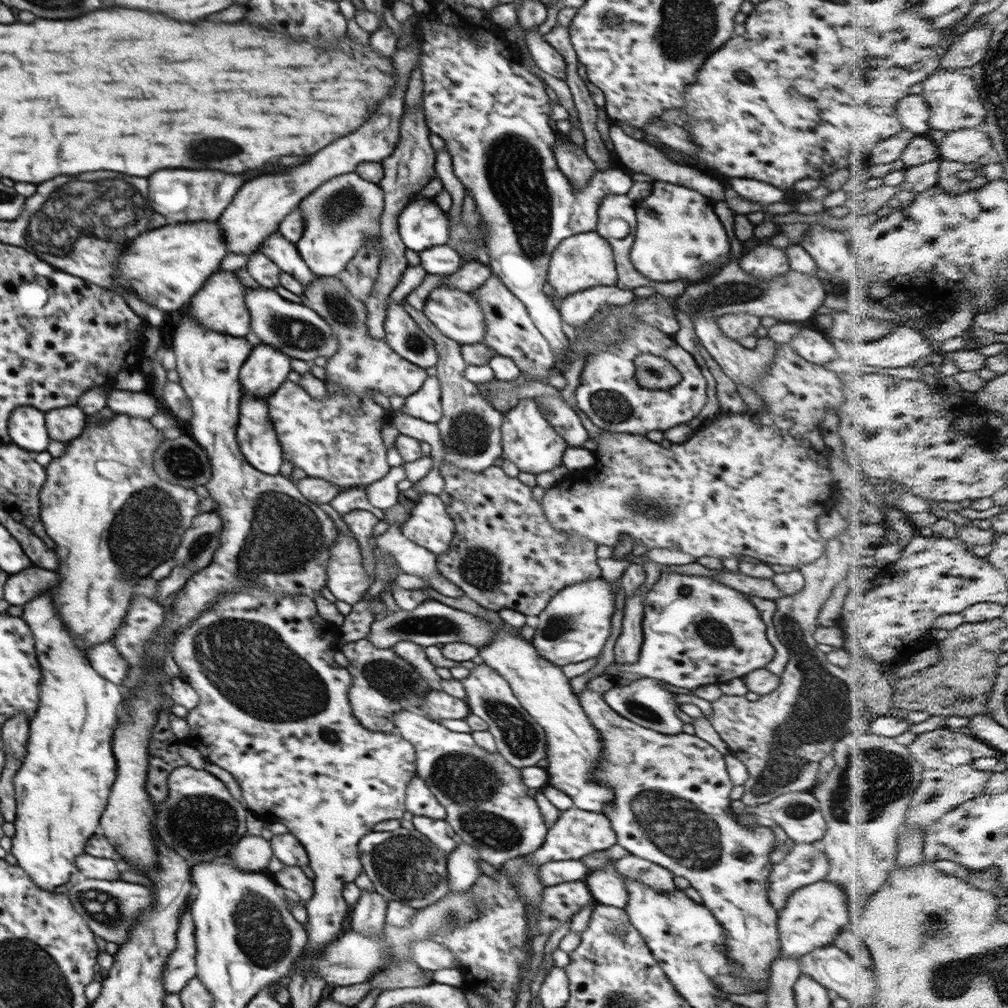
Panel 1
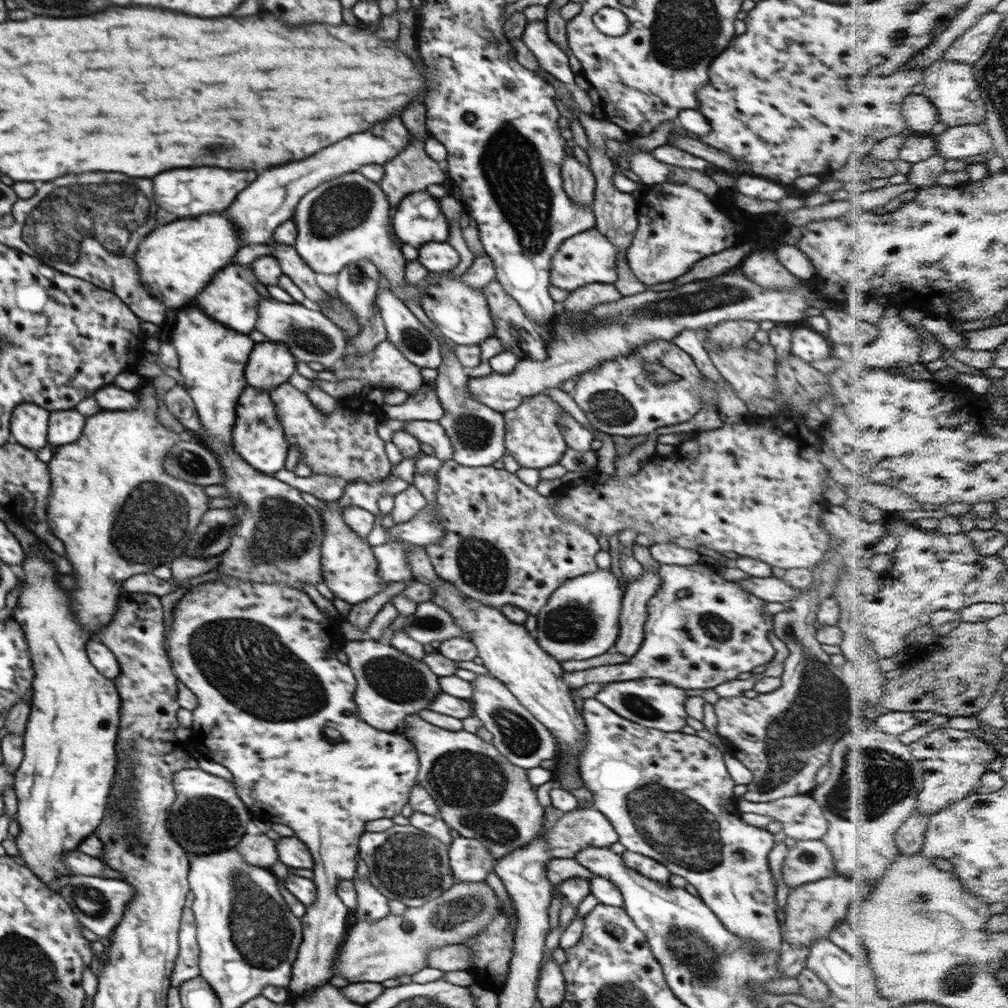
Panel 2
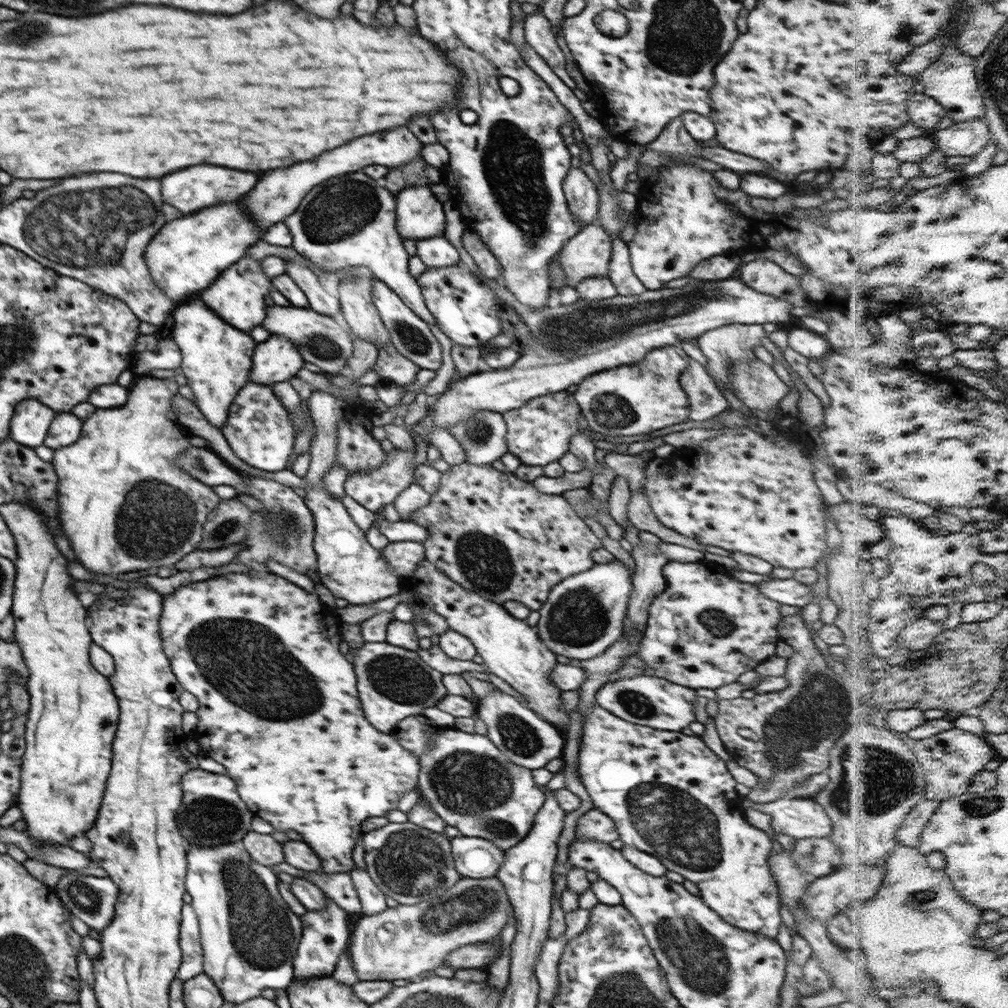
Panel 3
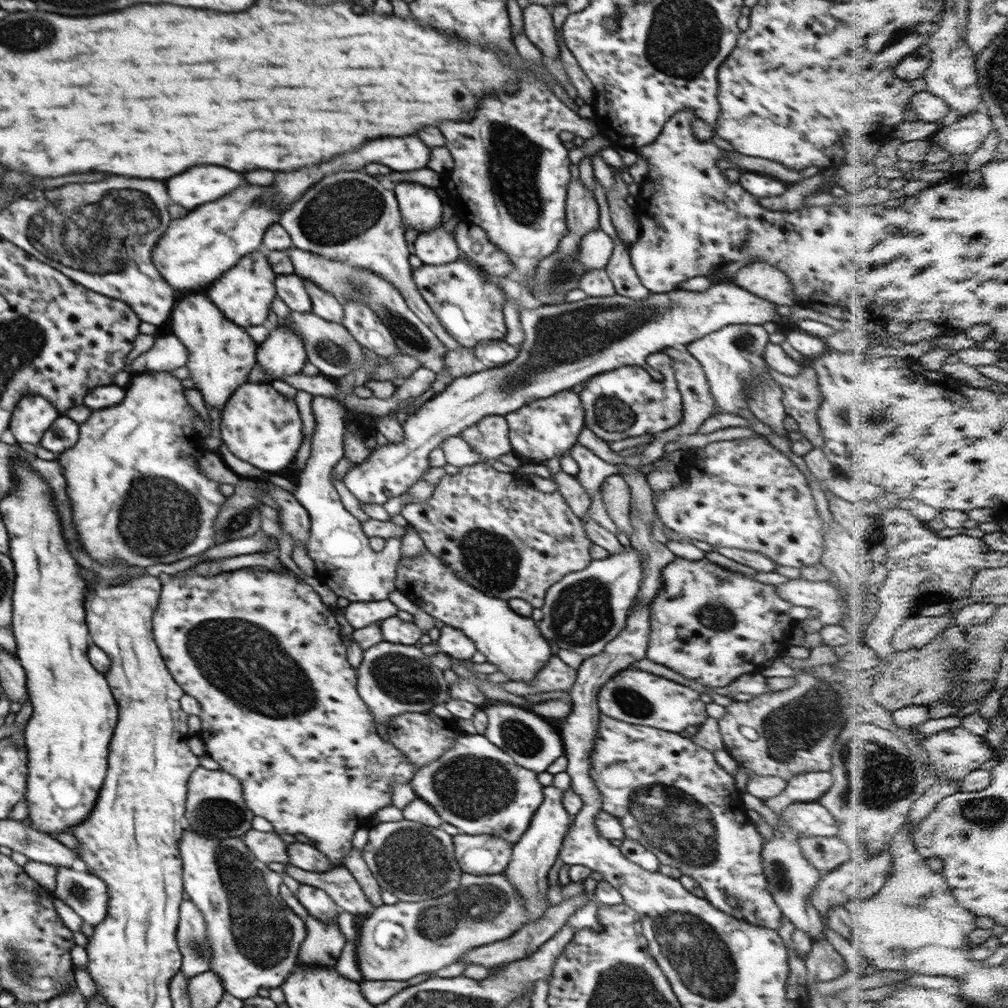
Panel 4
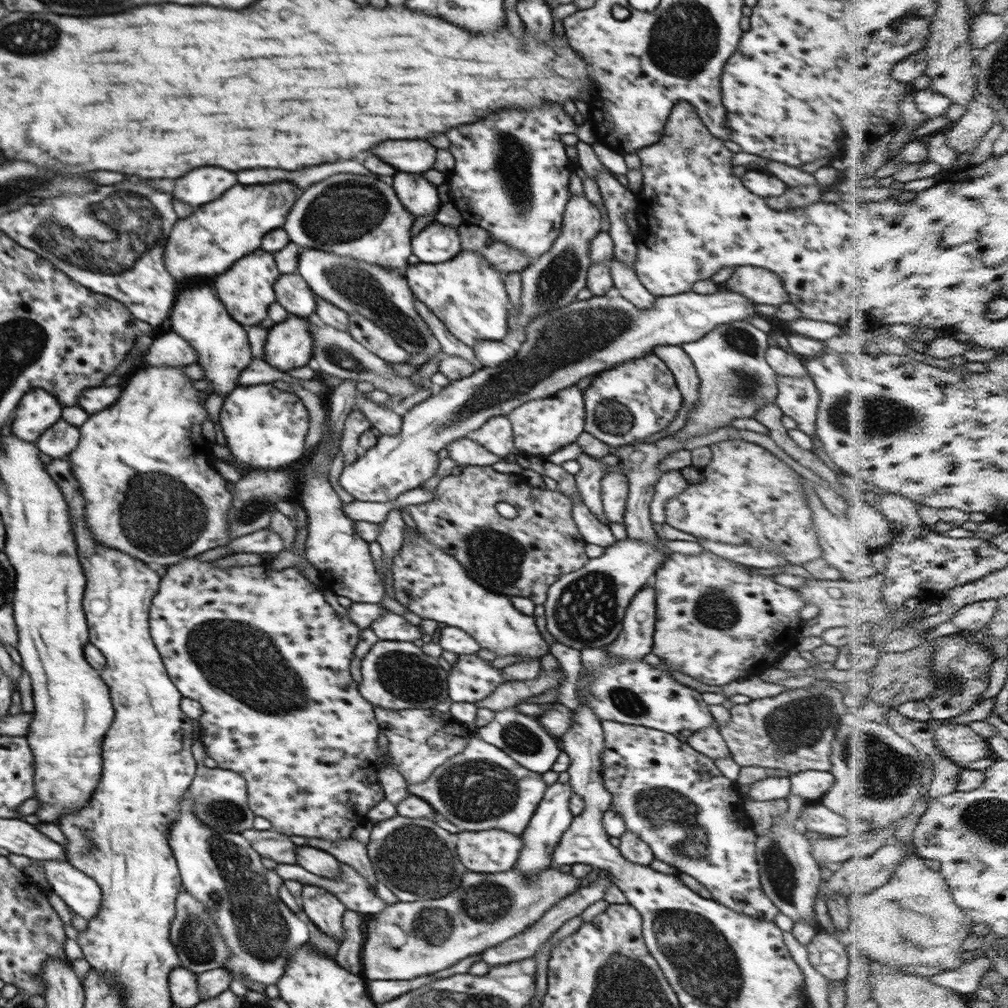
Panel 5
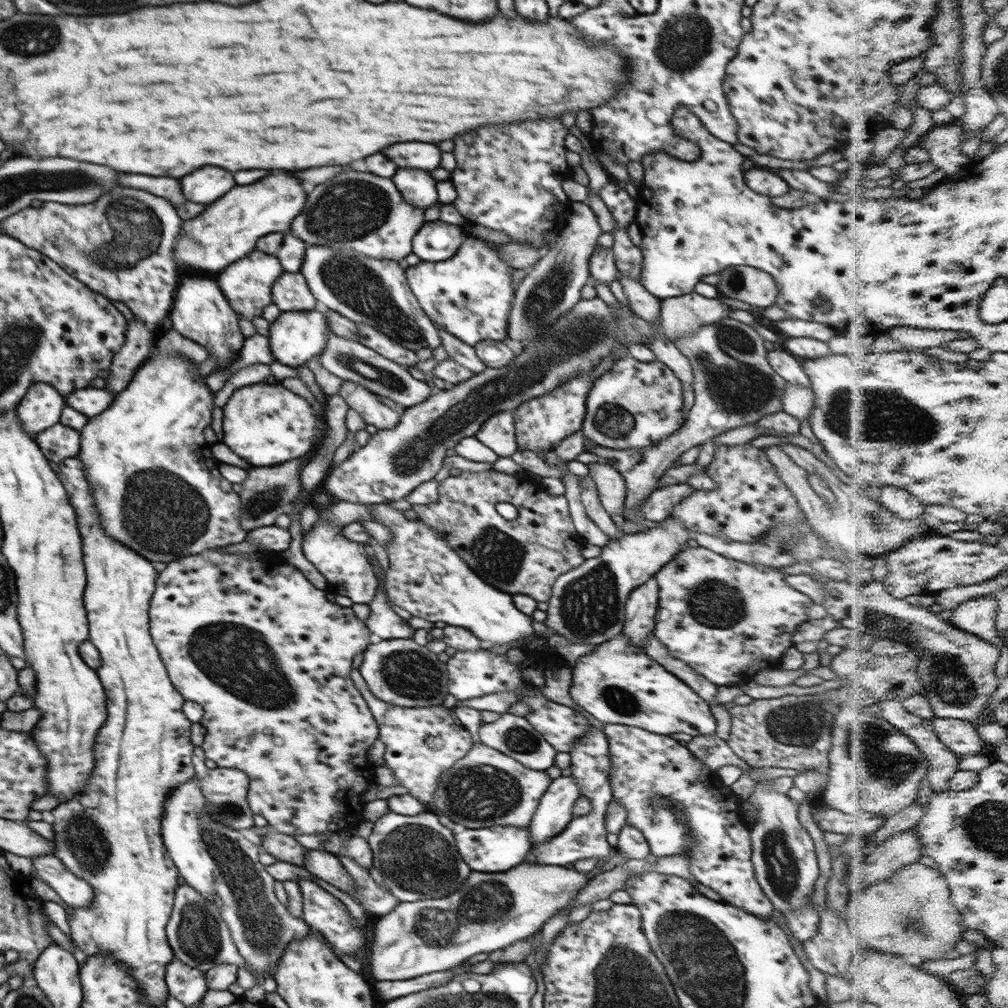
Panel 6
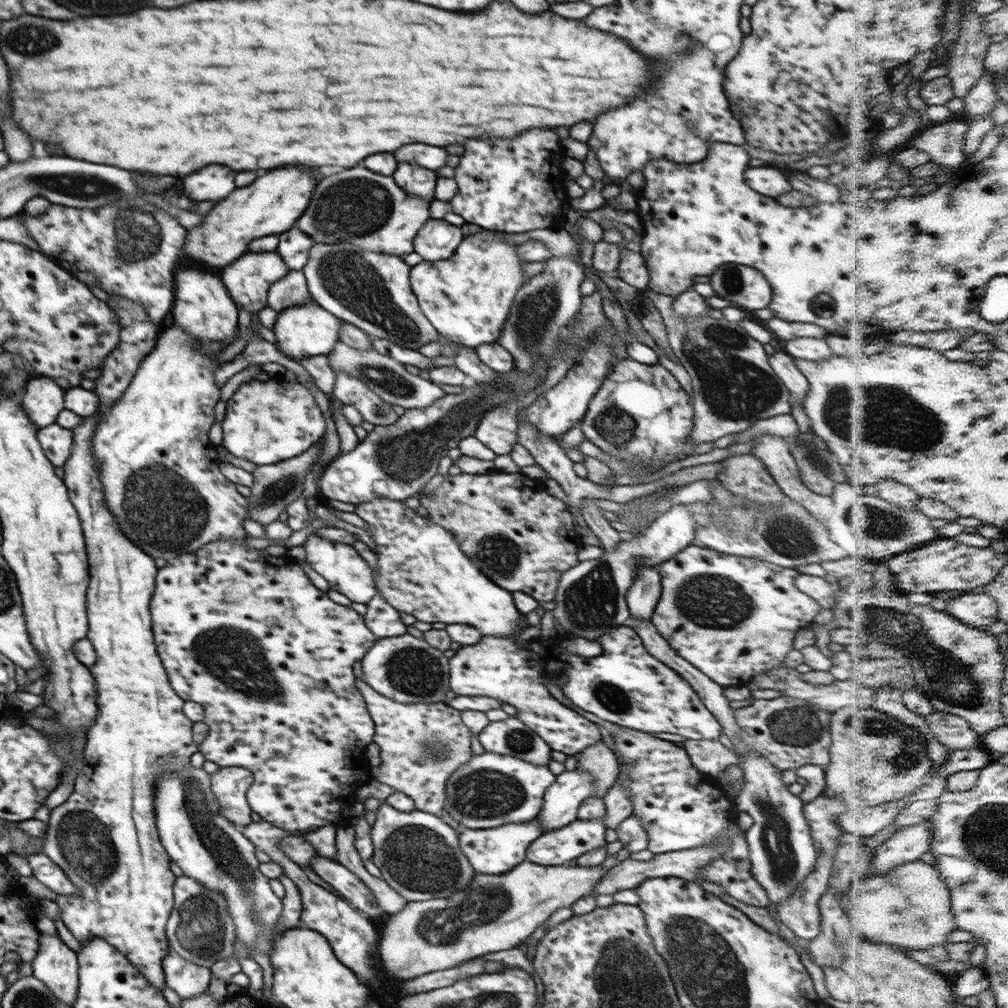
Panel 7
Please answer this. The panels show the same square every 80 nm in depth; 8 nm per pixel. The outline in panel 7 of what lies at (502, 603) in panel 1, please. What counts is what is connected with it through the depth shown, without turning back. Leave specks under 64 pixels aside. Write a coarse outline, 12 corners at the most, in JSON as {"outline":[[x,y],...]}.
{"outline":[[448,474],[432,523],[510,593],[541,603],[581,536],[543,480]]}

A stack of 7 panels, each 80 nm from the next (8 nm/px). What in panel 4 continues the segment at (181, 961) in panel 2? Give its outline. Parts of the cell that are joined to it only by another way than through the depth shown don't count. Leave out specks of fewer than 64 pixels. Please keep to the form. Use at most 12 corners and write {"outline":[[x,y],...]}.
{"outline":[[190,899],[180,905],[176,940],[188,979],[210,971],[205,922]]}

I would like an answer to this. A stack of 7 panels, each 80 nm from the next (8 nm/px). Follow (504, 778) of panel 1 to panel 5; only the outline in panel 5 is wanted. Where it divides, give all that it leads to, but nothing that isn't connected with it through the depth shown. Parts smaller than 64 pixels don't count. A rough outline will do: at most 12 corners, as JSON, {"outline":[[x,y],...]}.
{"outline":[[470,736],[407,786],[462,830],[521,836],[543,776]]}

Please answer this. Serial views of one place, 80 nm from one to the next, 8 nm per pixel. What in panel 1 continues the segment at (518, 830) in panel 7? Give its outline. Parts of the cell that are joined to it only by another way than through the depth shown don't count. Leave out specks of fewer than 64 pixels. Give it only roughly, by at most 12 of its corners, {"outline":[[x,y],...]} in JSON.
{"outline":[[460,842],[447,857],[449,892],[469,890],[479,852]]}

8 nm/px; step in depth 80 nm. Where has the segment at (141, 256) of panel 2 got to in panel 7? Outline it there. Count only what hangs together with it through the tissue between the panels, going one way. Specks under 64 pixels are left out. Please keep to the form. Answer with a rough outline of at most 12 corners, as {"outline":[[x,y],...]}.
{"outline":[[310,170],[236,188],[187,230],[182,260],[219,271],[254,239],[290,230]]}

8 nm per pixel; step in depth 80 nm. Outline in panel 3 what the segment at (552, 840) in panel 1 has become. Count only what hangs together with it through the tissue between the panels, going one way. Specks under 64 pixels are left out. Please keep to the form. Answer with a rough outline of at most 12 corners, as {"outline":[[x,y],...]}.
{"outline":[[596,808],[577,819],[575,838],[619,839],[614,820]]}

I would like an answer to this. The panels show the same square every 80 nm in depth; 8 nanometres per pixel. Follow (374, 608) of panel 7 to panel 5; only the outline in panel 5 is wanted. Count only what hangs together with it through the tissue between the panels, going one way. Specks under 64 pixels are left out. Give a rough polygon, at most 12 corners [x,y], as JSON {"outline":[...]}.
{"outline":[[384,610],[370,628],[380,640],[414,642],[424,633]]}

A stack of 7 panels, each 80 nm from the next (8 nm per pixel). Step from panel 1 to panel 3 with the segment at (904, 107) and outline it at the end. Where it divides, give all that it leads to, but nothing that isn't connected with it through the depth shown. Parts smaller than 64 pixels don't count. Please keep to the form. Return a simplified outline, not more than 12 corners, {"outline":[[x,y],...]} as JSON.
{"outline":[[928,93],[909,100],[911,120],[936,129],[946,107]]}

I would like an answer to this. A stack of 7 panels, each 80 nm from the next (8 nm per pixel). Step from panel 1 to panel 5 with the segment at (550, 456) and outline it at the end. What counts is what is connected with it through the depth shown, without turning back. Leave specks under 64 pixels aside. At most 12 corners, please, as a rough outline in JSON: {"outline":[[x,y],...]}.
{"outline":[[573,384],[508,413],[516,450],[545,459],[585,431]]}

